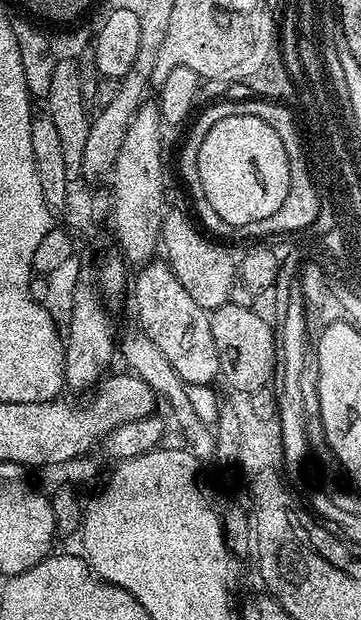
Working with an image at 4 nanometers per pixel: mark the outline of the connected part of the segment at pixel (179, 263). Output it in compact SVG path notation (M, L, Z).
M169 208L165 212L160 244L169 267L174 275L178 275L178 283L186 287L186 292L193 297L194 303L198 303L198 307L211 311L233 300L232 288L238 285L237 262L234 257L232 261L231 255L222 246L207 241L182 210Z

